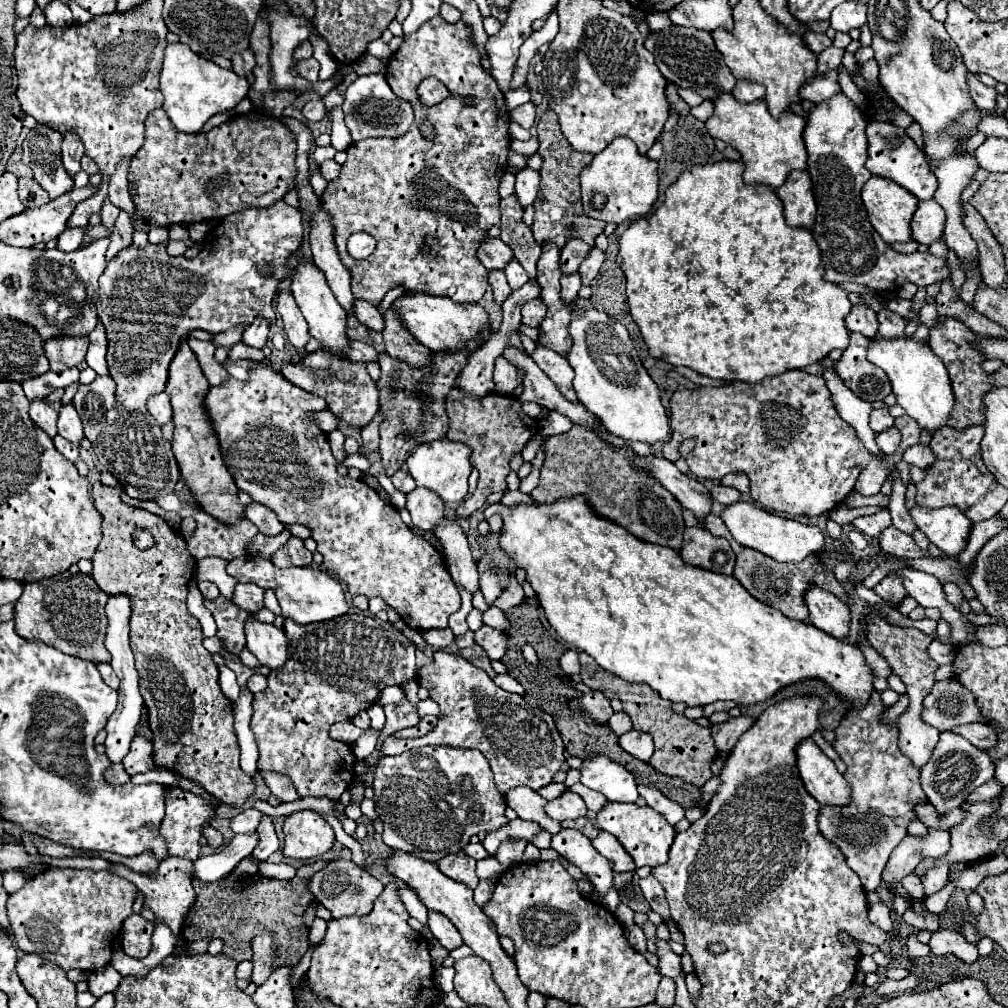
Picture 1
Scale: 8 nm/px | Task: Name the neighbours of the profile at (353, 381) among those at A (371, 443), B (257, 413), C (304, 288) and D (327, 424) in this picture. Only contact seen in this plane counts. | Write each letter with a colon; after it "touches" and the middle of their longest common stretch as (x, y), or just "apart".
A: touches (371, 420)
B: touches (305, 389)
C: touches (332, 354)
D: touches (334, 413)

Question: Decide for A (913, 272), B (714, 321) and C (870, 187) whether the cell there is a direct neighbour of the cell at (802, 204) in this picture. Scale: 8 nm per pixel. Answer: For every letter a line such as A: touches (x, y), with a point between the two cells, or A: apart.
A: touches (814, 196)
B: touches (784, 217)
C: apart

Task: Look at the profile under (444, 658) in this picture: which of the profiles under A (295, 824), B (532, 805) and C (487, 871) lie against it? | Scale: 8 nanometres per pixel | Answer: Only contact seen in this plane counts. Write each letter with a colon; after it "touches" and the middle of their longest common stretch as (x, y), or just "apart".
A: apart
B: touches (524, 786)
C: apart

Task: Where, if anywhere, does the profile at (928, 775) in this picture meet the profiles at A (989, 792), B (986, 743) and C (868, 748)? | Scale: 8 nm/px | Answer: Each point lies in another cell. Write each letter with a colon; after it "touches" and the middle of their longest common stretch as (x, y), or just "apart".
A: touches (977, 787)
B: touches (968, 741)
C: touches (921, 786)

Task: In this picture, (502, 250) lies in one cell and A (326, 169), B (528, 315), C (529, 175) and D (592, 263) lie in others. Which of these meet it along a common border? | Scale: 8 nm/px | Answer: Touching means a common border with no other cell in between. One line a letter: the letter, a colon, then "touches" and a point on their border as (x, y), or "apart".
A: apart
B: apart
C: apart
D: apart

